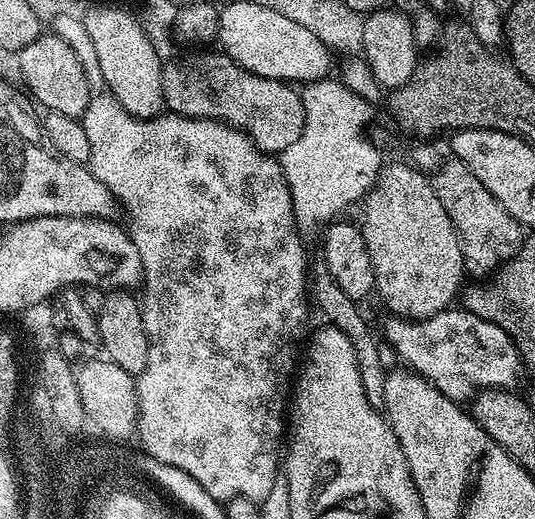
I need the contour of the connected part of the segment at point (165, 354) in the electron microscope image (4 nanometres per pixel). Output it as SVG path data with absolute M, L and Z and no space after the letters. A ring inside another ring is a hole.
M62 16L56 19L53 23L53 31L61 39L65 39L65 43L69 43L69 47L73 47L73 55L77 55L77 63L81 63L81 67L87 76L87 82L91 88L91 98L89 99L89 107L86 108L82 115L82 123L85 127L85 136L89 138L89 151L91 159L89 168L91 174L97 179L101 179L101 183L105 183L105 187L109 189L112 197L116 202L127 212L127 217L131 220L129 224L129 232L133 243L137 243L137 251L141 251L141 267L143 268L143 283L142 288L147 289L147 294L142 294L141 304L143 307L143 326L145 327L145 335L149 339L149 359L145 365L145 371L138 374L137 388L139 390L139 427L137 430L138 436L143 436L142 448L149 456L153 456L160 460L161 463L171 464L173 467L180 468L181 471L187 472L193 477L213 497L220 503L226 503L234 499L234 497L244 497L245 499L253 499L254 501L262 502L269 491L272 491L276 478L281 473L281 445L279 449L279 440L284 440L285 437L285 414L289 409L289 390L293 385L293 378L297 373L297 362L301 357L301 342L304 340L307 329L307 303L309 305L309 269L307 271L307 257L303 254L303 245L299 242L301 232L295 224L294 207L291 202L291 188L283 174L283 168L279 166L278 160L272 154L263 153L255 145L255 140L248 137L241 129L236 129L234 125L226 125L224 121L211 121L209 119L201 119L199 117L182 117L180 113L170 111L164 112L158 117L150 117L148 121L140 117L129 115L129 111L125 111L125 107L121 107L121 103L117 103L117 99L111 93L107 92L107 84L103 81L101 75L101 67L97 63L97 50L93 48L93 39L89 39L89 31L87 30L87 22L83 19L75 19L74 17Z

